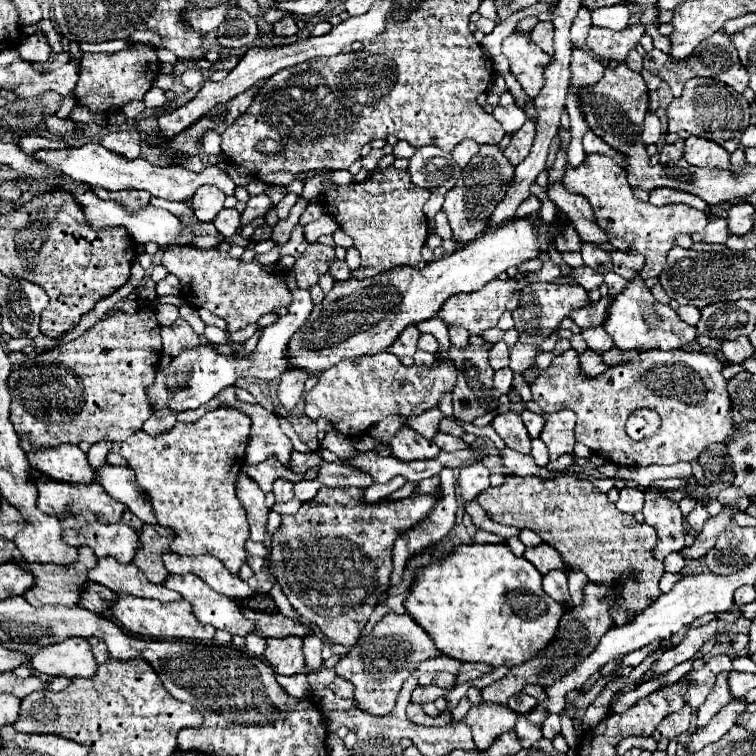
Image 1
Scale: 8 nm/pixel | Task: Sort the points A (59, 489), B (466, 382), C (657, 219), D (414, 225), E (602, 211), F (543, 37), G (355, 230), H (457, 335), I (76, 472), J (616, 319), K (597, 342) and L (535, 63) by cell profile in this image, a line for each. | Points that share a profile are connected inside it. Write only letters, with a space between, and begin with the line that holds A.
A
B
C E
D G
F
H
I
J
K
L

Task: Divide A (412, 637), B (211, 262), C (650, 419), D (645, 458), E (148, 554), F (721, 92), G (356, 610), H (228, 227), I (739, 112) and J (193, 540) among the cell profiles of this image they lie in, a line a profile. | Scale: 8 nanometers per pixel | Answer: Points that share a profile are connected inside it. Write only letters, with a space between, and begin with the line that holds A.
A
B
C
D
E
F I
G
H
J

